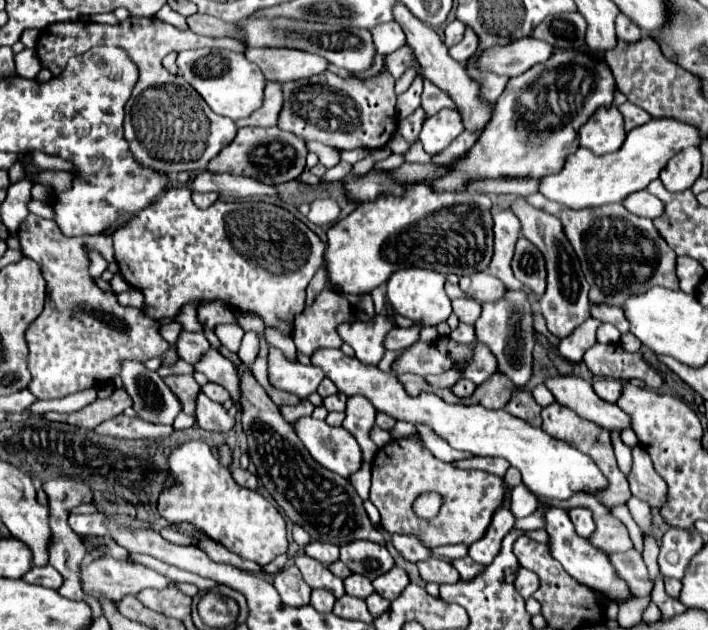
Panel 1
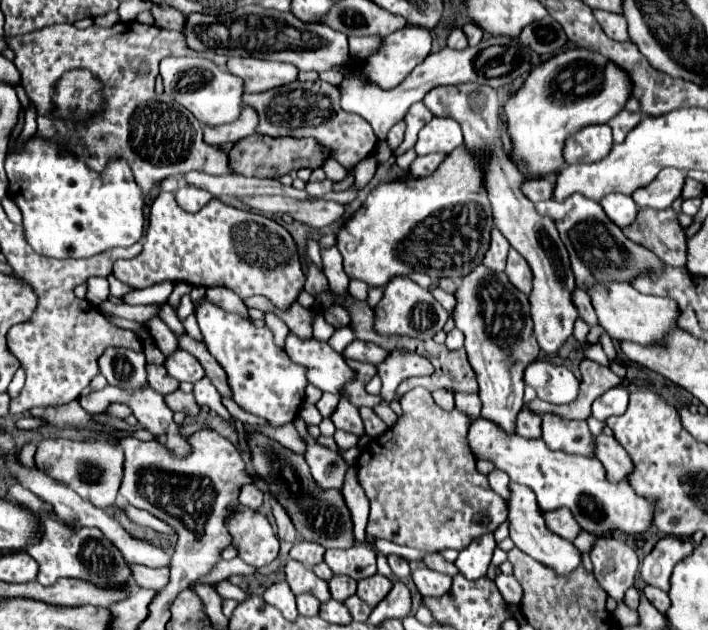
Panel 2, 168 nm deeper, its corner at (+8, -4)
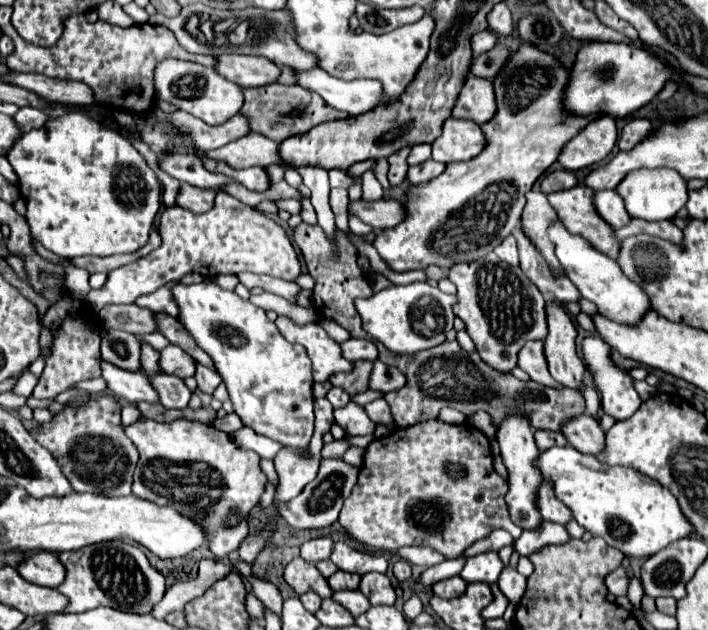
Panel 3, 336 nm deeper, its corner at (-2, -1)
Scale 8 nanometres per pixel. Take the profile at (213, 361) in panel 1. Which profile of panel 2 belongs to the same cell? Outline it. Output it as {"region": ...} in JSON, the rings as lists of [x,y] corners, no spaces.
{"region":[[[177,349],[175,353],[171,353],[169,357],[165,357],[163,367],[167,369],[167,375],[177,379],[177,381],[189,381],[195,383],[203,377],[203,371],[197,363],[197,359],[193,359],[193,355]]]}

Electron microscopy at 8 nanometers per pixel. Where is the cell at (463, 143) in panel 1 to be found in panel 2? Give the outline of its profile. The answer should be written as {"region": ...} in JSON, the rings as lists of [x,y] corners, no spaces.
{"region":[[[431,153],[431,155],[425,155],[425,157],[417,157],[417,159],[409,165],[409,173],[411,173],[413,177],[431,175],[431,173],[439,167],[441,159],[445,159],[445,157],[443,157],[443,155],[437,155],[437,153]]]}

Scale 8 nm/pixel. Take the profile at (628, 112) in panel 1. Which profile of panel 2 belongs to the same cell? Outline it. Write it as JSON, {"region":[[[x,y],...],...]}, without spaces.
{"region":[[[623,109],[617,117],[613,117],[613,119],[609,121],[609,127],[613,129],[613,141],[615,141],[615,143],[621,143],[621,141],[627,137],[627,133],[629,133],[633,127],[637,127],[639,121],[641,121],[641,113],[631,113],[631,111]]]}

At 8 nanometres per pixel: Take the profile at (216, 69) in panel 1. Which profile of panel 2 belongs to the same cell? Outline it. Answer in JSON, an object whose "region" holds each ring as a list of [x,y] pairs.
{"region":[[[165,57],[161,61],[161,79],[165,93],[171,95],[179,105],[189,109],[201,125],[223,125],[237,119],[241,113],[241,79],[229,75],[229,71],[217,67],[203,57]]]}

